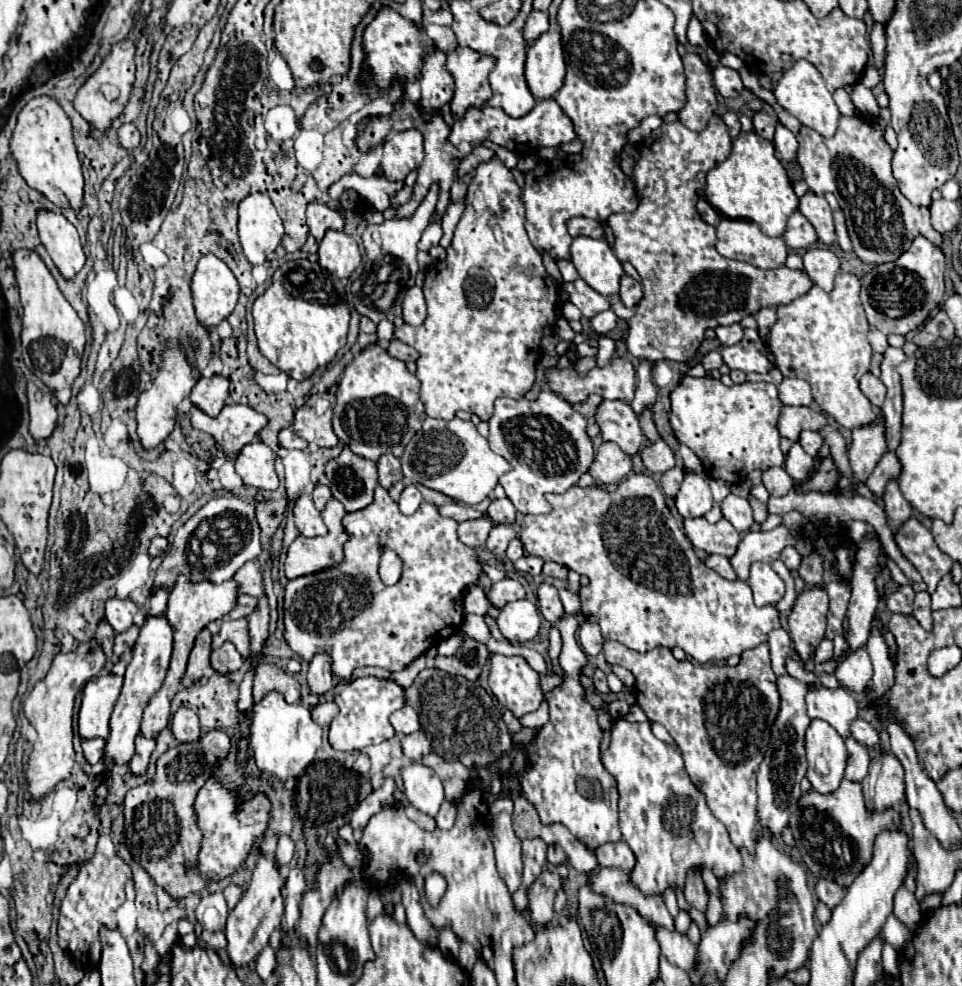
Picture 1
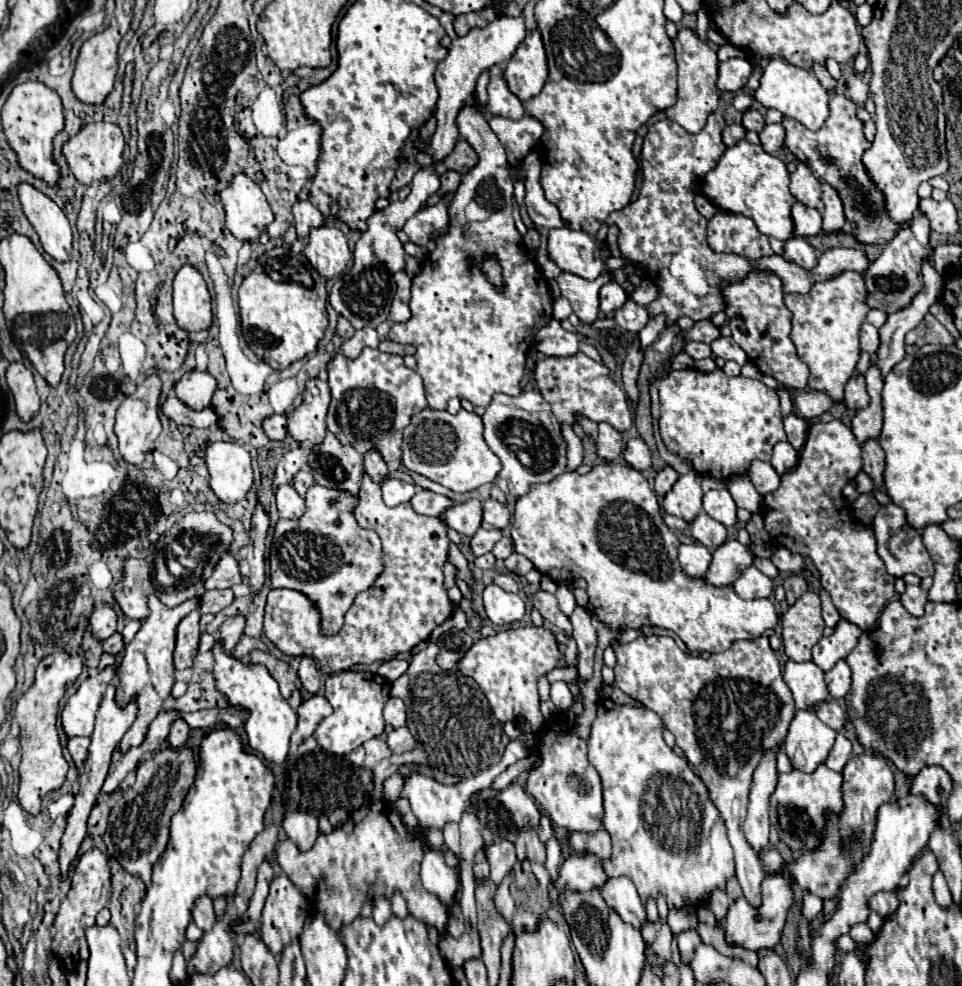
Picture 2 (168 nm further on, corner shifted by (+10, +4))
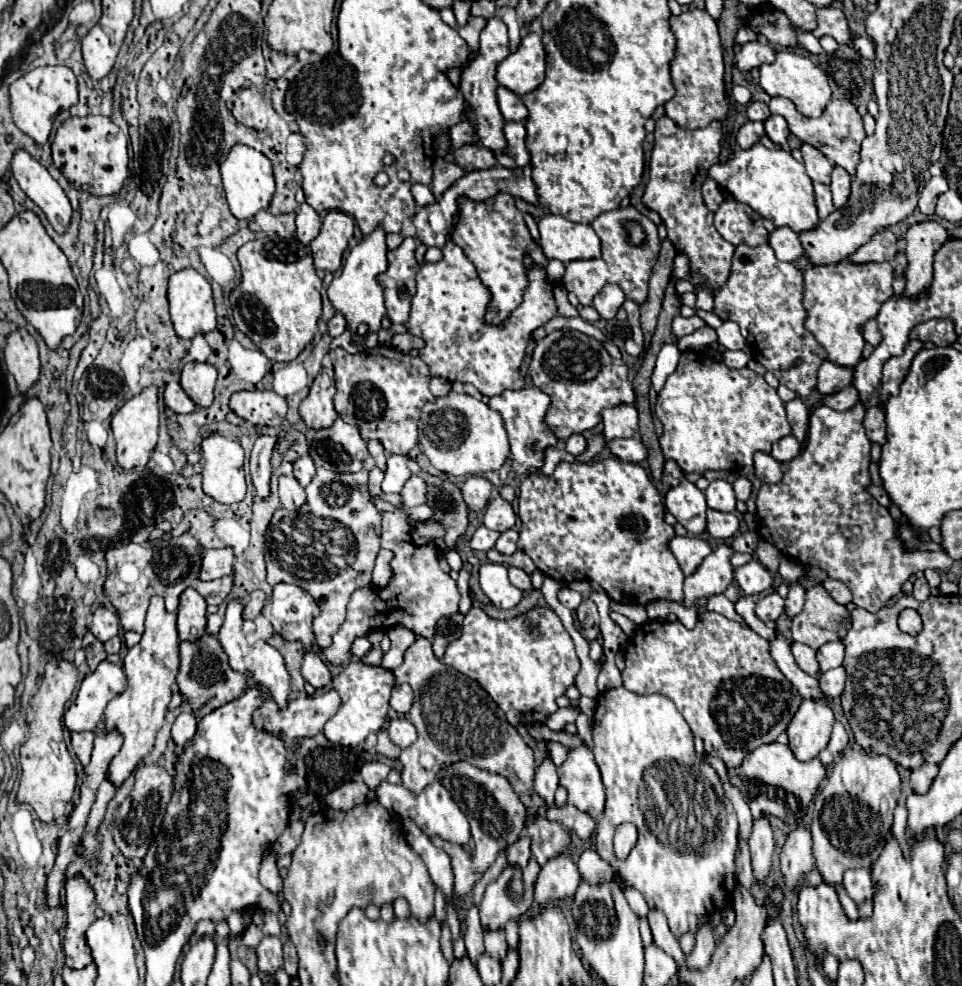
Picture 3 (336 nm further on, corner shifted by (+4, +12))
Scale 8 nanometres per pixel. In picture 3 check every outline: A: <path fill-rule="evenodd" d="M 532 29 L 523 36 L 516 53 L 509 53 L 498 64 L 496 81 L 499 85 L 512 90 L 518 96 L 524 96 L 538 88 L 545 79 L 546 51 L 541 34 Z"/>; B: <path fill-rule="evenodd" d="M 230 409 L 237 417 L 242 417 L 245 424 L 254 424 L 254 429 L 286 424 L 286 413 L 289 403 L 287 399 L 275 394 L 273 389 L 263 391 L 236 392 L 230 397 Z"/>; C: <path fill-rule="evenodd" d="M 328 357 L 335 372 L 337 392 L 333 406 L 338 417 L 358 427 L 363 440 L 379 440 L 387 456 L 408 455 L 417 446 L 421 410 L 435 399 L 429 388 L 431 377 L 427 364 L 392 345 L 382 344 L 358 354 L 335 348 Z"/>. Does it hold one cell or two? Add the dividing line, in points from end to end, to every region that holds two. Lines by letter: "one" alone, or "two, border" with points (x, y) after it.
A: one
B: one
C: one

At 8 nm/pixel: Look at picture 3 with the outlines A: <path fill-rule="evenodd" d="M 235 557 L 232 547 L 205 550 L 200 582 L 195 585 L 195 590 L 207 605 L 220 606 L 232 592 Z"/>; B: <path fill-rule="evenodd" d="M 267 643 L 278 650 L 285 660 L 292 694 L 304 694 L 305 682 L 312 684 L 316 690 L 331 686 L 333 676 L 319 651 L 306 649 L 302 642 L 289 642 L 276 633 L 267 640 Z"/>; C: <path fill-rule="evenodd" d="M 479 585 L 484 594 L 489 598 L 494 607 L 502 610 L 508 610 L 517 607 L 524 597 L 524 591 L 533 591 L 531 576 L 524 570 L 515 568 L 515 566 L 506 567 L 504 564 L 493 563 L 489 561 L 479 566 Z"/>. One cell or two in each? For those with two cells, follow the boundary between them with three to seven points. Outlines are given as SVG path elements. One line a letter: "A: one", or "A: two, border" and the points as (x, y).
A: two, border (232, 577), (223, 575), (215, 579), (200, 581)
B: two, border (306, 649), (300, 665), (300, 673), (305, 681)
C: two, border (507, 567), (509, 580), (523, 592)

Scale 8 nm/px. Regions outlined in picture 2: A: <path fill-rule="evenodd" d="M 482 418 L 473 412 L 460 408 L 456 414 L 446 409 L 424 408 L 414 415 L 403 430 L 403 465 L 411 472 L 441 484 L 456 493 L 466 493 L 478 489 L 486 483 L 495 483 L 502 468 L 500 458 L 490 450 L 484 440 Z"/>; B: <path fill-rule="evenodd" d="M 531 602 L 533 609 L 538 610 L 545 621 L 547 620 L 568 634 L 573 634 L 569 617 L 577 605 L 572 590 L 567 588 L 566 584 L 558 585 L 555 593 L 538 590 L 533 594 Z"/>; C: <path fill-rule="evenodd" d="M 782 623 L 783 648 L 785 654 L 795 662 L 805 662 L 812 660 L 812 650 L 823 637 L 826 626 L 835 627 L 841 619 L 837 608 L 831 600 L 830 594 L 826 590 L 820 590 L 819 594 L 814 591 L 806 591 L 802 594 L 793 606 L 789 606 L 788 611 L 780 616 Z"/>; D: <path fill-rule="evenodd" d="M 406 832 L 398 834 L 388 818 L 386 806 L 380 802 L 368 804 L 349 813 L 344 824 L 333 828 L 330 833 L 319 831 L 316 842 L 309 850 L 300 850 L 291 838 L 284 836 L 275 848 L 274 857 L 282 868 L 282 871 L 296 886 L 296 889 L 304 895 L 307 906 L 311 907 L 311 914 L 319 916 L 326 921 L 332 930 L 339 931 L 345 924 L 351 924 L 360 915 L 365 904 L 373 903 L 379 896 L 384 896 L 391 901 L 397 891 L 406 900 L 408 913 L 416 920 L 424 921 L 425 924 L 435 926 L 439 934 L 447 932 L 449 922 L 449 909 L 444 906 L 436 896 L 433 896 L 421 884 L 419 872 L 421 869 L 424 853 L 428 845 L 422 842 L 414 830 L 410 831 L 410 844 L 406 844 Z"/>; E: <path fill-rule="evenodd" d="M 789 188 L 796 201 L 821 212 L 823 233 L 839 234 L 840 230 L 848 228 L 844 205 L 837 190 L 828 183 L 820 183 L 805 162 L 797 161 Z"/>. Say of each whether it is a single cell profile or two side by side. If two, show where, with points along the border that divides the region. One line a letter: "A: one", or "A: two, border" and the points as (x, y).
A: one
B: two, border (555, 593), (559, 609), (568, 617)
C: two, border (819, 594), (820, 612), (823, 621), (827, 625)
D: one
E: two, border (821, 183), (820, 197), (824, 206), (822, 213)

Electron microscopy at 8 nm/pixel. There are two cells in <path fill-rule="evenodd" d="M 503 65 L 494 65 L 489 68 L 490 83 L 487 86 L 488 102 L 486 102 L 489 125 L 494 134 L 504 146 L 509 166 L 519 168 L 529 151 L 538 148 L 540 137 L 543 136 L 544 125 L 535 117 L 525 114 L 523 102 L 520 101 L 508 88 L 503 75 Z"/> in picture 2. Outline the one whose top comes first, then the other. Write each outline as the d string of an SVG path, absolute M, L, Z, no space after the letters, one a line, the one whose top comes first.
M494 65L489 68L490 83L487 86L487 113L490 116L520 120L520 117L525 115L523 102L510 92L504 80L503 67L503 65Z
M528 114L520 117L520 120L490 116L489 125L504 146L512 168L519 168L529 151L538 148L544 132L544 125Z

